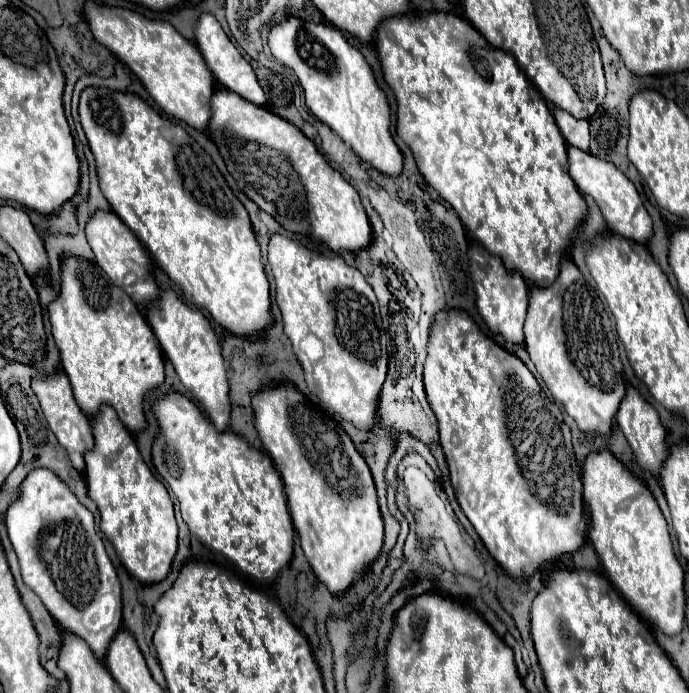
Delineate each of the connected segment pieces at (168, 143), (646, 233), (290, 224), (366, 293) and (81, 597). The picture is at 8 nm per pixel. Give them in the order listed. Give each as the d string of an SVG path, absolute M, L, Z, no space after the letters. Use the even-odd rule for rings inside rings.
M87 87L81 93L79 117L93 151L99 187L113 213L135 233L157 265L179 285L185 299L211 313L213 321L235 335L255 335L271 325L269 281L261 263L249 215L233 195L207 151L181 127L149 107L141 97L107 87Z
M569 147L567 155L569 155L571 179L575 181L575 185L579 187L579 191L583 195L591 195L595 199L595 203L599 205L609 229L613 233L619 233L627 239L637 241L637 243L647 243L653 235L651 217L649 217L647 209L643 207L643 201L641 201L635 185L613 163L601 161L601 159L593 157L591 153L577 151L577 147Z
M217 89L211 99L211 121L209 135L225 159L227 171L237 181L241 191L259 205L265 213L275 217L291 233L313 233L317 239L317 211L319 211L319 241L329 245L333 251L347 249L359 251L371 243L371 225L361 205L357 191L337 173L325 157L317 151L313 141L307 141L303 131L293 123L269 113L267 109L253 105L229 89Z
M271 235L269 239L269 265L277 283L277 305L283 315L283 327L285 335L289 337L293 351L297 359L301 361L301 367L305 371L307 387L313 395L321 399L329 409L339 413L345 421L353 423L357 429L371 429L377 419L377 399L379 391L387 377L387 345L381 345L383 339L383 323L379 313L377 297L371 289L371 285L365 281L365 277L351 265L347 265L341 257L325 257L321 253L313 253L299 241L293 241L283 235ZM307 335L315 335L325 345L325 355L319 363L311 363L305 355L301 355L301 341Z
M33 469L27 479L21 483L17 499L9 505L7 531L13 543L13 549L19 557L23 581L31 587L49 609L53 619L61 625L63 631L71 631L85 639L97 659L105 659L105 651L113 639L113 635L121 627L121 585L115 573L111 559L107 557L105 545L95 531L93 515L77 501L73 491L49 469Z

